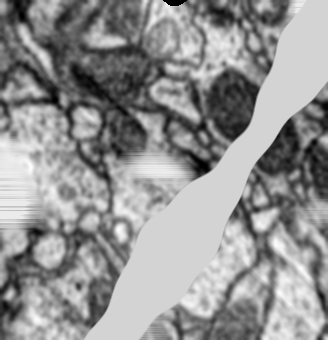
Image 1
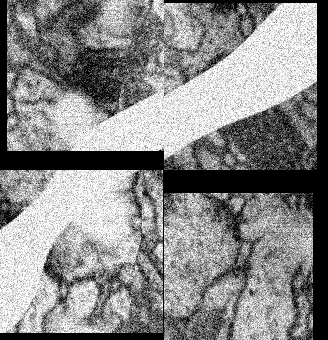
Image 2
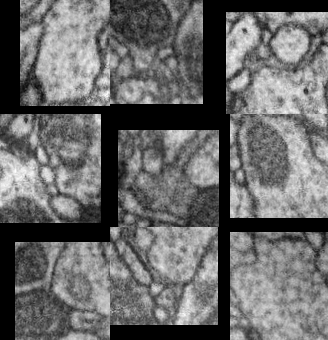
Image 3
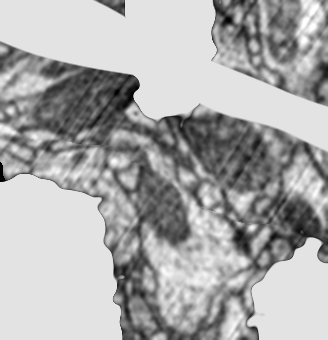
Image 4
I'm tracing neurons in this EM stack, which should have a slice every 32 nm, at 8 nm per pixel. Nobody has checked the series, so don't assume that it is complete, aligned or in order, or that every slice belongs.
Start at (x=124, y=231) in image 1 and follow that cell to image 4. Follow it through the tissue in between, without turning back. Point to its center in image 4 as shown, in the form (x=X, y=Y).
(x=148, y=277)

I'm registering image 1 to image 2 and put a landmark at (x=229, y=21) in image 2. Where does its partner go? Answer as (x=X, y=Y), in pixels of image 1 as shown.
(x=231, y=35)

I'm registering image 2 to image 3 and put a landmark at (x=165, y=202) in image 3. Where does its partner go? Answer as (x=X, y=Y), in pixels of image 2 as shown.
(x=37, y=52)

